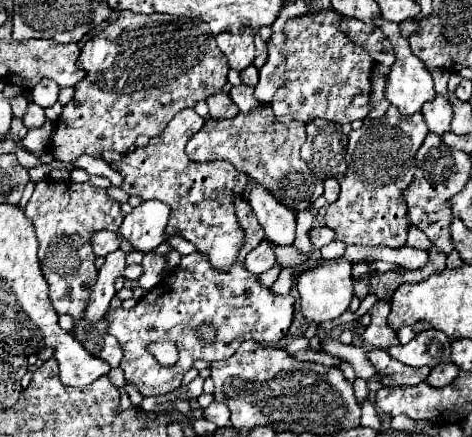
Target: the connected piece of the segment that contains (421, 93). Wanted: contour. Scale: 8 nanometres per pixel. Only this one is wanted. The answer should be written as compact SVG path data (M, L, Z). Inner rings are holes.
M381 17L377 21L377 26L380 25L380 29L384 34L388 34L388 38L391 41L395 49L395 63L391 65L389 69L389 75L387 75L387 87L385 87L385 97L391 105L395 105L401 115L415 115L417 111L421 111L423 103L425 101L431 101L435 97L435 89L433 89L433 79L427 71L427 67L423 65L421 59L417 59L409 47L409 41L401 35L399 25L397 23L387 23L385 19Z

